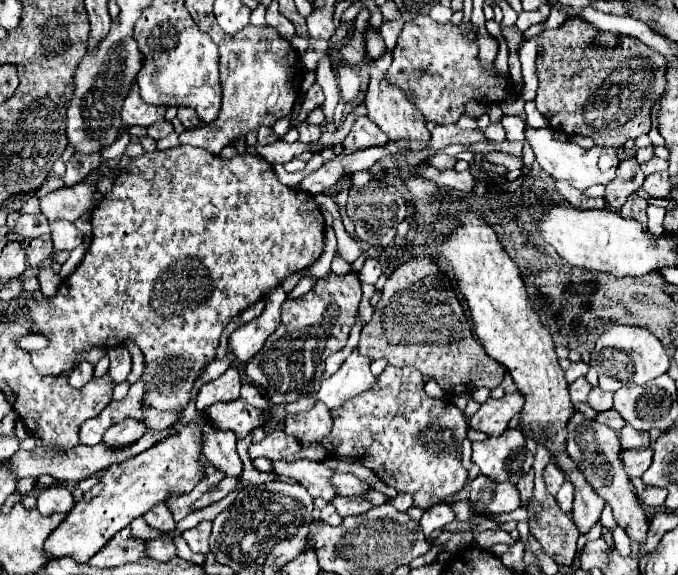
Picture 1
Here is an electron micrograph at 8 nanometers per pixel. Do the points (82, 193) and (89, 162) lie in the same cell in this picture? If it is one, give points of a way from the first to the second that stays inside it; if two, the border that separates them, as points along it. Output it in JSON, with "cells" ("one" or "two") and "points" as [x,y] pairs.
{"cells":"two","points":[[65,186],[71,187],[77,185],[79,182],[82,182],[83,180],[92,177],[92,175],[94,174]]}

